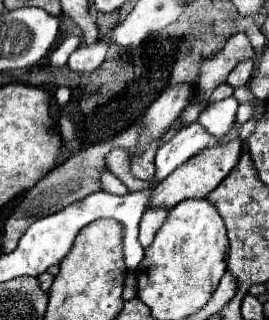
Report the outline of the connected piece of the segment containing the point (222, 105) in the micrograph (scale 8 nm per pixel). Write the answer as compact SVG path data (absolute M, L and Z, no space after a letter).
M234 97L208 103L206 109L200 113L198 123L204 125L204 127L208 129L208 133L214 133L214 135L220 137L224 131L226 131L226 133L230 131L228 127L234 123L236 107L238 107L238 103L236 103Z

